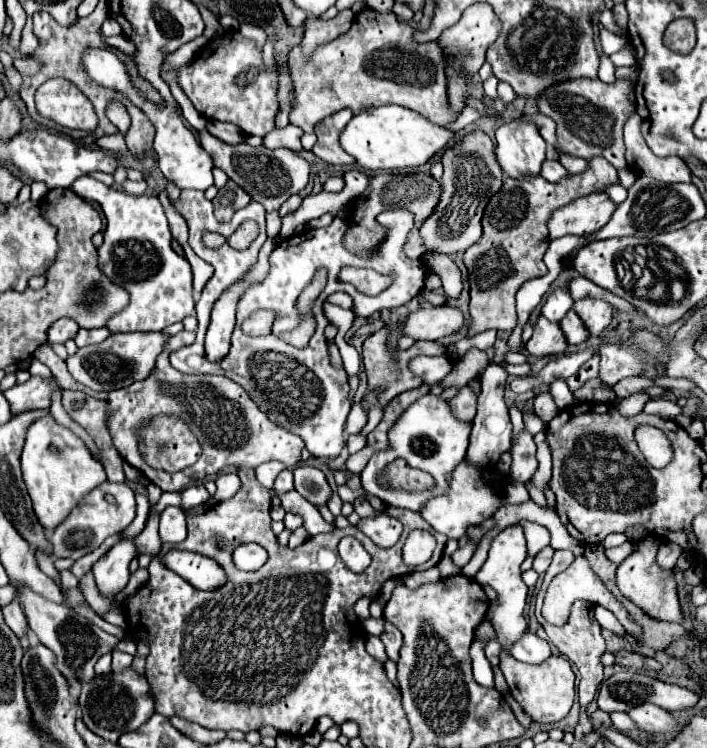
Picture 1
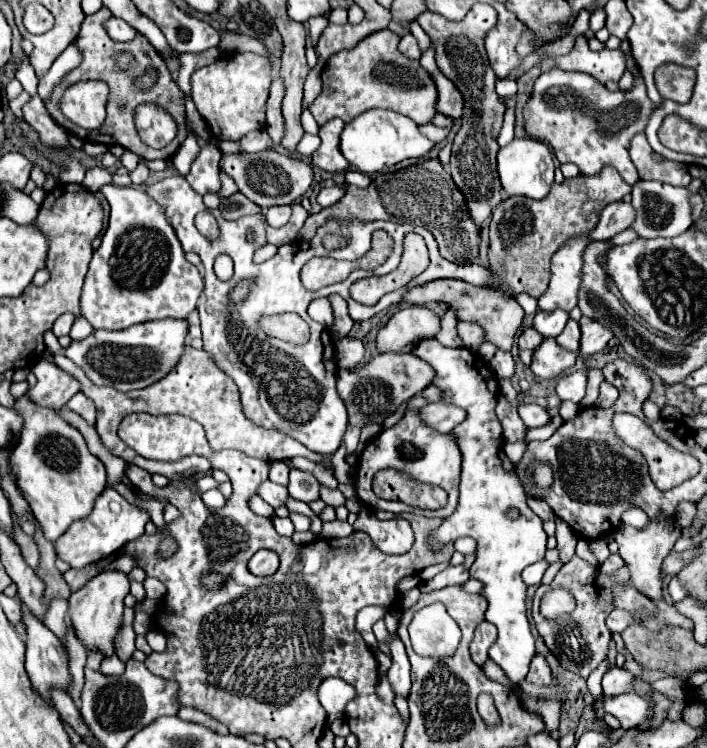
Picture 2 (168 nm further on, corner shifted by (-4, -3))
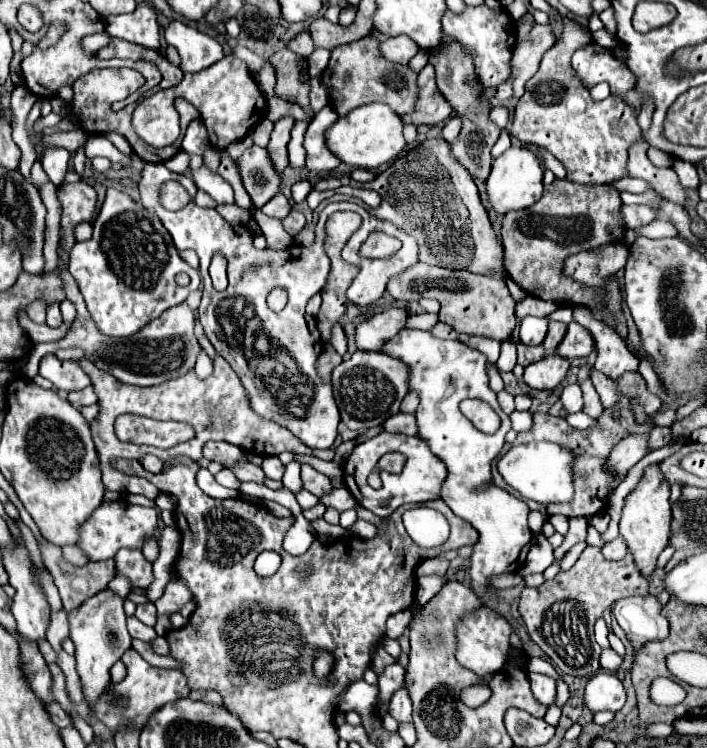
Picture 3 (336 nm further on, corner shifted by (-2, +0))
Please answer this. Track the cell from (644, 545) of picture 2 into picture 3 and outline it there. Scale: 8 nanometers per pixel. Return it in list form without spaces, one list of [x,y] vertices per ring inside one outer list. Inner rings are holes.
[[[650,464],[650,466],[646,466],[636,488],[626,496],[624,508],[622,508],[622,518],[620,518],[620,534],[624,536],[624,540],[630,548],[630,554],[634,556],[634,560],[644,576],[654,572],[660,552],[668,546],[670,520],[672,520],[670,484],[664,478],[664,474],[658,470],[658,464]]]

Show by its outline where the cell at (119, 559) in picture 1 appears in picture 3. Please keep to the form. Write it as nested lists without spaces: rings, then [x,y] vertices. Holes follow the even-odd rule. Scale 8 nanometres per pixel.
[[[110,590],[88,598],[80,608],[68,614],[70,620],[70,638],[76,644],[76,672],[80,676],[80,686],[84,700],[94,704],[100,696],[104,696],[110,686],[110,668],[122,658],[122,654],[130,648],[130,634],[126,630],[126,614],[122,608],[122,598]]]

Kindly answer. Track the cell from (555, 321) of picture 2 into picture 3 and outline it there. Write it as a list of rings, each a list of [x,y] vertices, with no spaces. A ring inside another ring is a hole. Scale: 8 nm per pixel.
[[[528,316],[526,320],[520,322],[520,342],[522,344],[542,344],[544,336],[546,336],[546,328],[548,328],[548,320],[546,318],[534,318]]]

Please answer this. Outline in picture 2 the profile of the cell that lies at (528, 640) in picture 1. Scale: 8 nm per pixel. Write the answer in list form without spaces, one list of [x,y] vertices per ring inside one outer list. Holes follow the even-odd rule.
[[[540,653],[534,655],[526,679],[532,683],[540,683],[540,685],[548,685],[552,681],[552,671],[550,671],[550,665],[544,655],[540,655]]]

